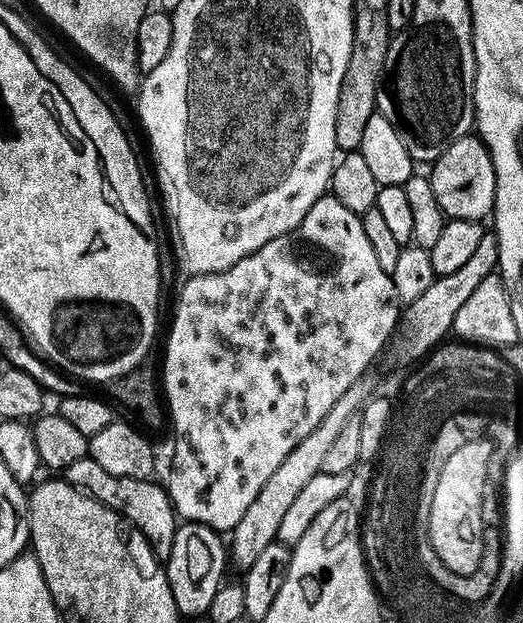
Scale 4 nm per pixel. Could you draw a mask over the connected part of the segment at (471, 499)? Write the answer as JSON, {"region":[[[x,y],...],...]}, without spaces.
{"region":[[[471,437],[463,447],[449,456],[440,471],[436,492],[433,493],[429,540],[436,556],[454,574],[469,575],[476,572],[486,548],[488,526],[482,522],[482,503],[487,501],[485,481],[494,443],[489,437],[483,437]]]}

